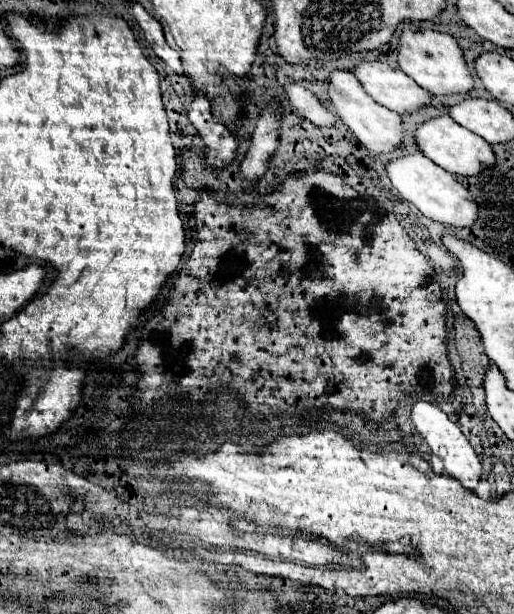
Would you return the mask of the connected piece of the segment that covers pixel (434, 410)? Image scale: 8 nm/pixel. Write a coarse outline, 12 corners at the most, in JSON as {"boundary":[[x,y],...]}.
{"boundary":[[415,402],[413,426],[445,472],[475,494],[481,460],[437,404]]}

